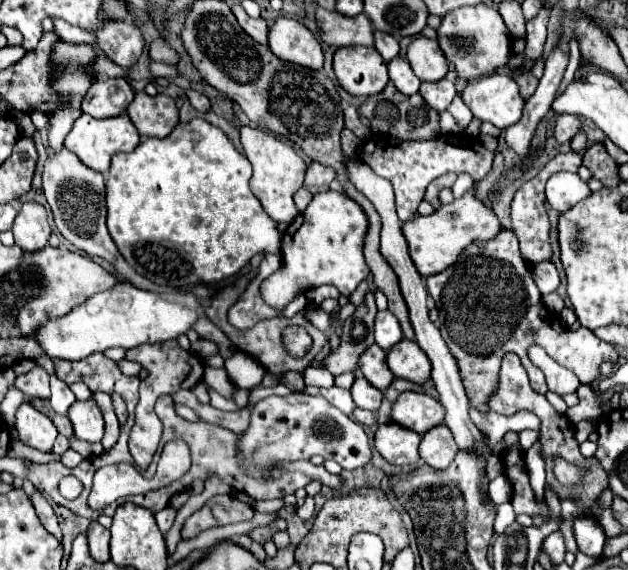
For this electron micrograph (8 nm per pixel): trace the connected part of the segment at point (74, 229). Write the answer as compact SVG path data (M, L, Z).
M65 147L59 153L49 151L47 159L45 159L45 169L43 169L43 193L47 197L51 211L53 211L53 219L55 219L59 233L69 243L73 243L77 249L81 249L89 255L97 255L97 257L109 261L117 269L117 273L123 279L127 279L129 283L133 283L141 289L157 291L155 283L137 275L133 271L133 267L121 257L121 253L117 251L117 247L107 231L107 225L105 225L105 217L107 217L105 179L101 173L95 173L93 169L83 165L83 161L75 153L69 153L69 149L65 149Z

